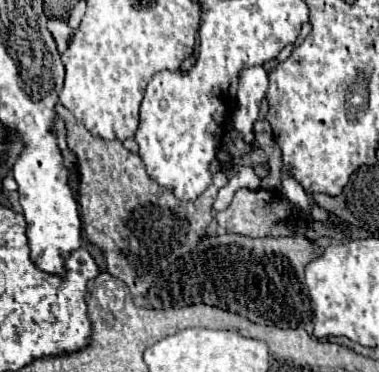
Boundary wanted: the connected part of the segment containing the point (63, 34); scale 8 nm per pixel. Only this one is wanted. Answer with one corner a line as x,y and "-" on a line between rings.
49,21
49,33
53,35
55,43
57,43
57,51
63,53
71,41
71,29
65,21

